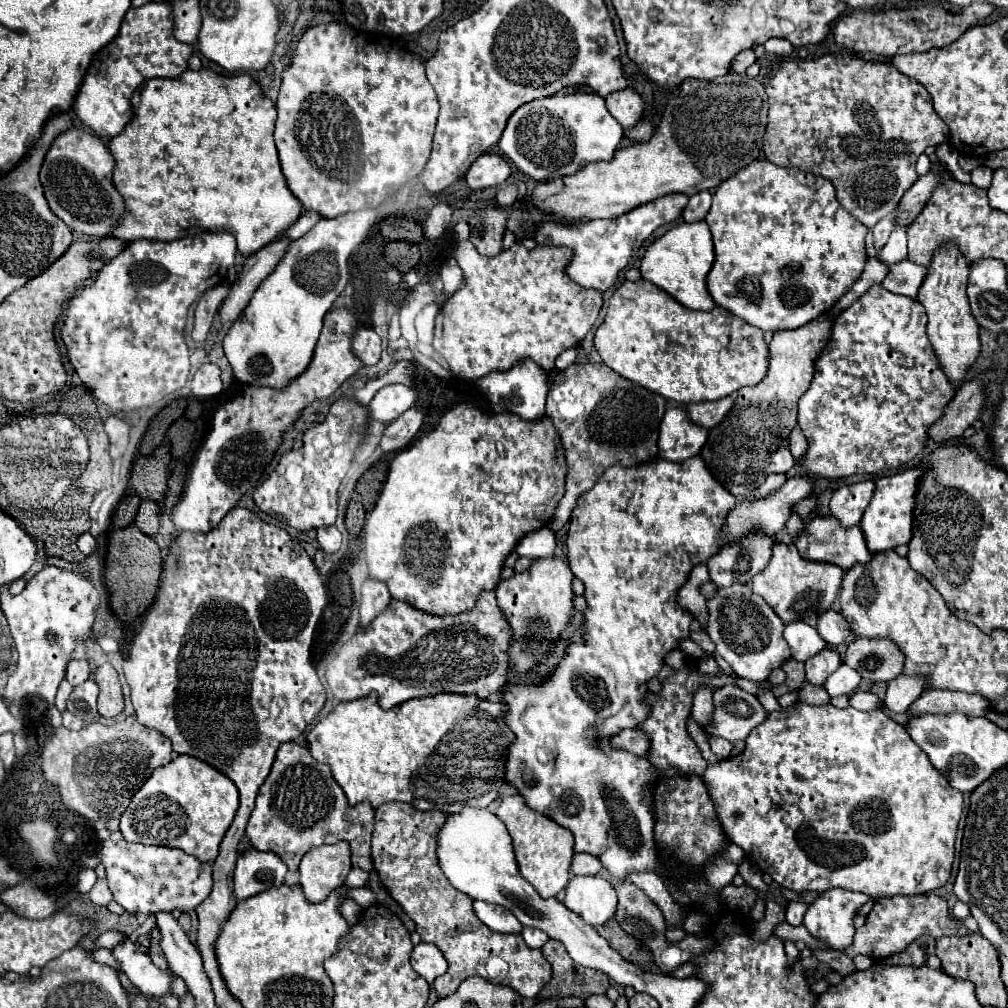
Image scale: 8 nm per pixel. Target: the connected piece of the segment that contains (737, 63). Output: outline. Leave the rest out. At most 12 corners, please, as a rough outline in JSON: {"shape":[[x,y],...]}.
{"shape":[[753,49],[739,53],[732,61],[737,74],[745,74],[756,62]]}

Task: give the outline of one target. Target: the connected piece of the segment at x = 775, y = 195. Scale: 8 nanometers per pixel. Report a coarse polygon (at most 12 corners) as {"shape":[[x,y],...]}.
{"shape":[[753,161],[715,189],[713,301],[797,329],[869,229],[831,181]]}

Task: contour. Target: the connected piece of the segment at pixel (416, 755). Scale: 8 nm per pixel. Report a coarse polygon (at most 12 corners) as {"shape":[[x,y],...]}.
{"shape":[[455,693],[337,703],[307,735],[349,805],[487,807],[513,733]]}

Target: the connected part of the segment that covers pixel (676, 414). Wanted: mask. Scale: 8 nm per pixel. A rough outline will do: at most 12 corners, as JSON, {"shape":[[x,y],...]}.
{"shape":[[671,407],[659,425],[659,457],[699,455],[709,431]]}

